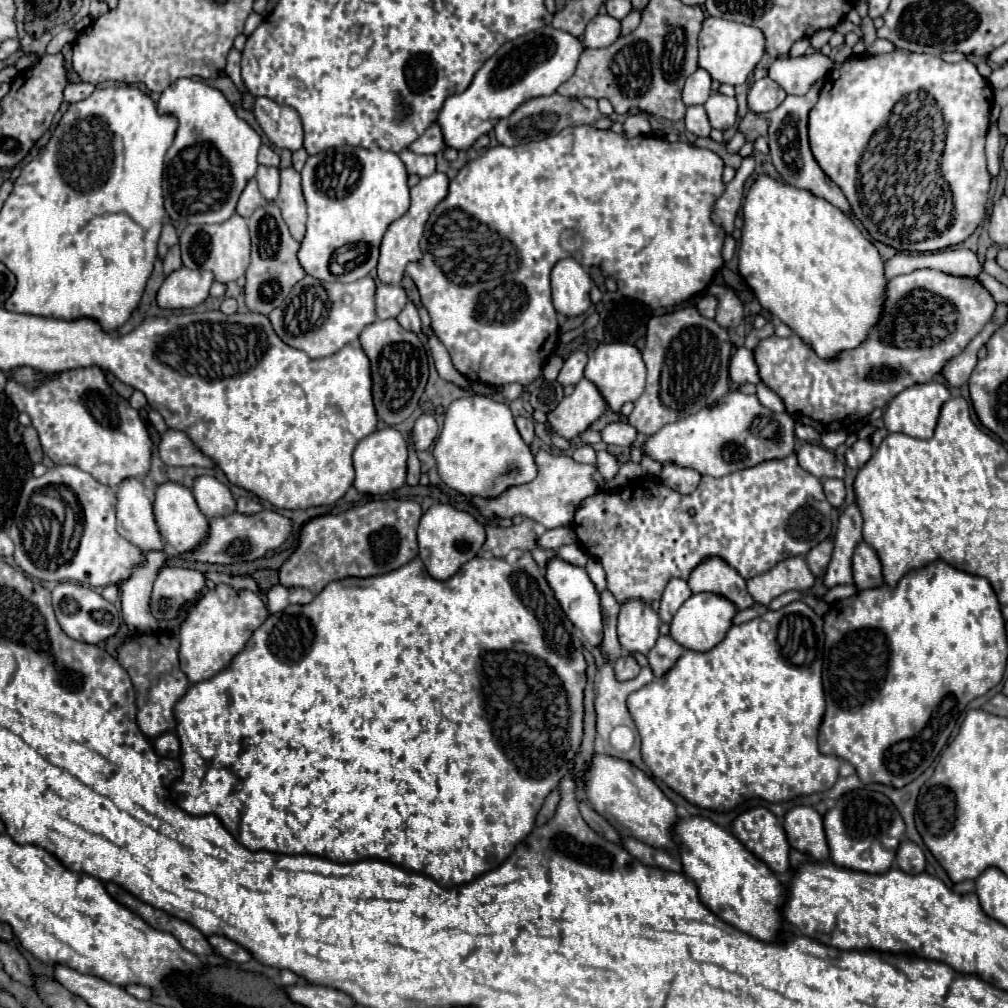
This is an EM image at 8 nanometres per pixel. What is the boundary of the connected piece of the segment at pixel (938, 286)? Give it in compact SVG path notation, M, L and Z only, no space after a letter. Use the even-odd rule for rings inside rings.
M916 270L912 274L896 276L886 284L882 316L870 328L866 340L858 348L844 350L836 358L824 360L796 334L792 334L790 338L768 336L754 348L754 358L760 368L762 382L782 398L786 412L796 422L808 424L818 432L846 430L850 424L866 418L876 408L886 408L892 396L896 396L900 390L930 382L934 376L938 376L944 366L952 358L956 358L984 328L994 310L996 302L976 278L960 278L938 270Z

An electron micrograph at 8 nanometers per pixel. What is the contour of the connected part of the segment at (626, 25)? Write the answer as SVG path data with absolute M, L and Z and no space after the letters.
M632 10L632 12L622 20L622 36L624 36L624 34L630 34L630 32L640 24L640 18L642 18L642 12L640 12L640 10Z

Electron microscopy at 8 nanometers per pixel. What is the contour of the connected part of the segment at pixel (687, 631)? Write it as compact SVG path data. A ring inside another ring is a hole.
M714 592L692 594L680 606L680 610L674 614L674 620L670 622L670 636L676 642L680 642L684 648L690 648L696 652L708 652L708 650L712 650L712 646L716 646L724 640L728 628L732 626L736 612L738 612L736 604L720 594L714 594Z

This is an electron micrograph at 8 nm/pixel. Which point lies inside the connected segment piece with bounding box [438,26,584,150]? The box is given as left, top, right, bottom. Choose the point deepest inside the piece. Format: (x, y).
(535, 65)

